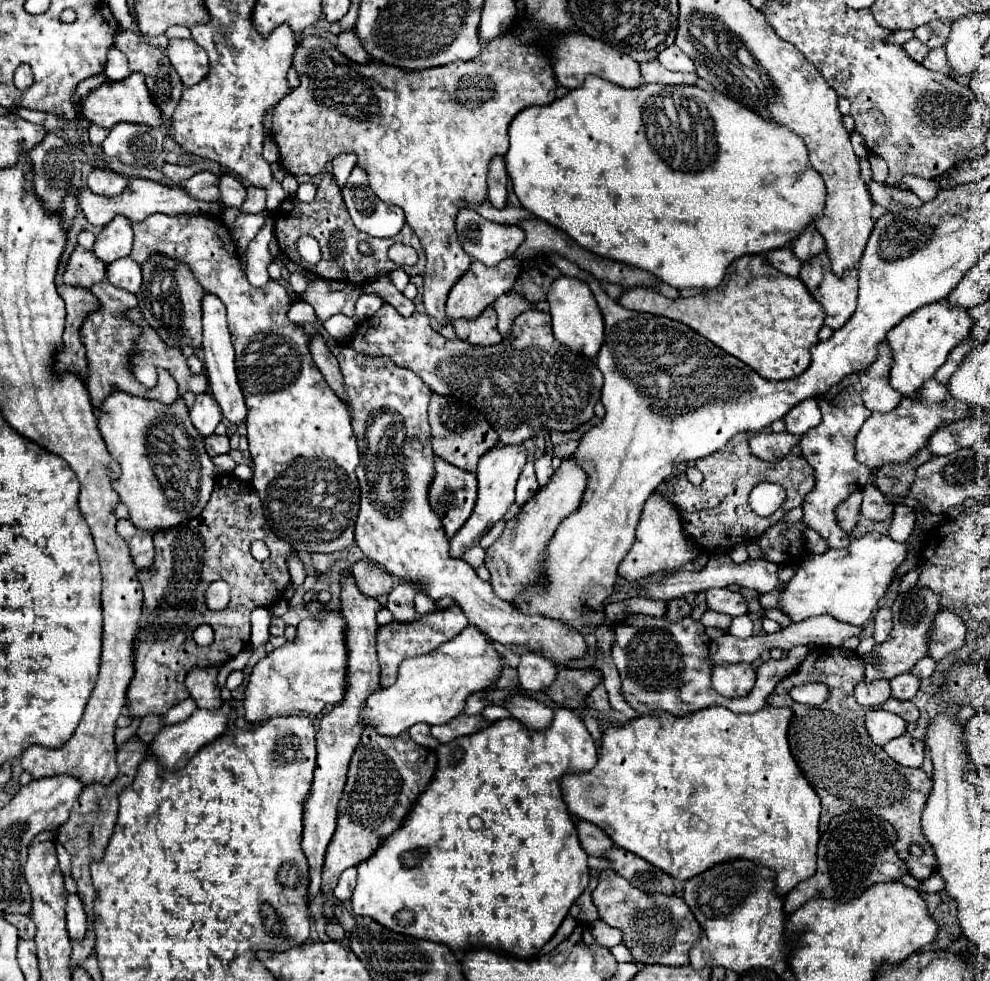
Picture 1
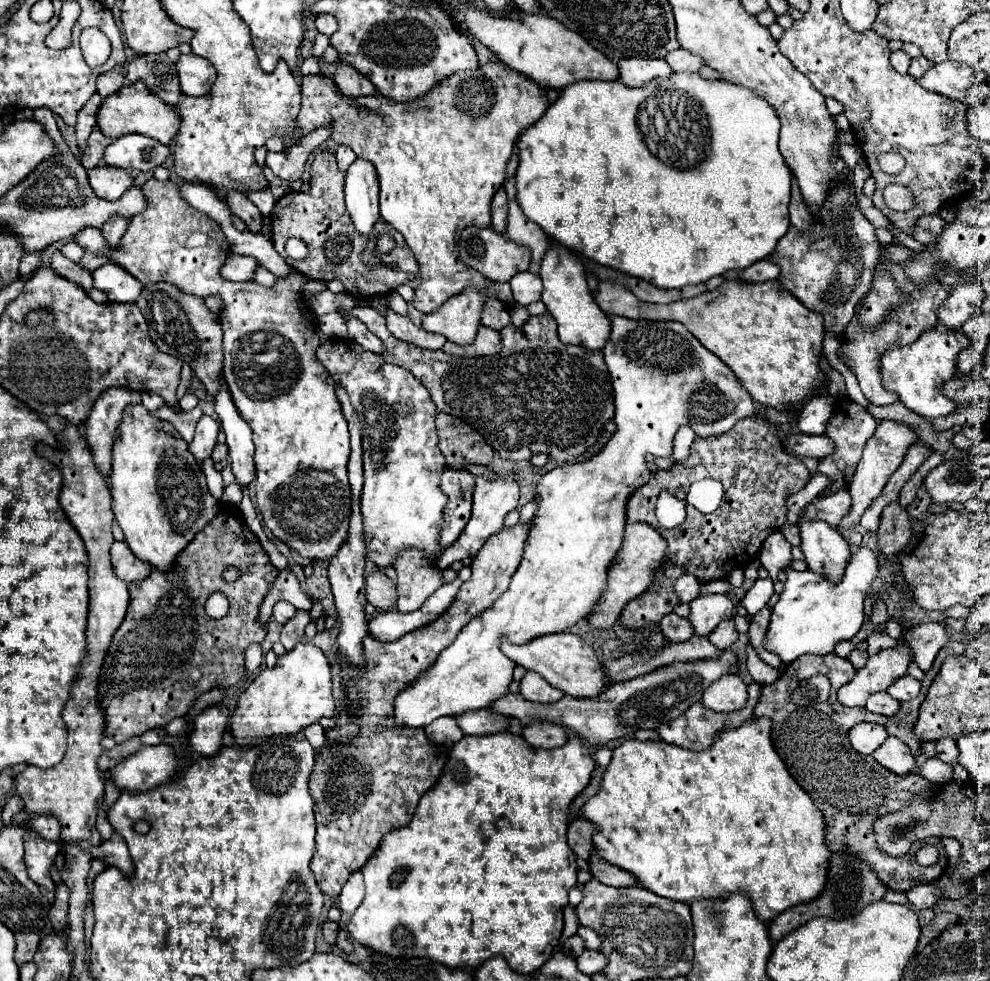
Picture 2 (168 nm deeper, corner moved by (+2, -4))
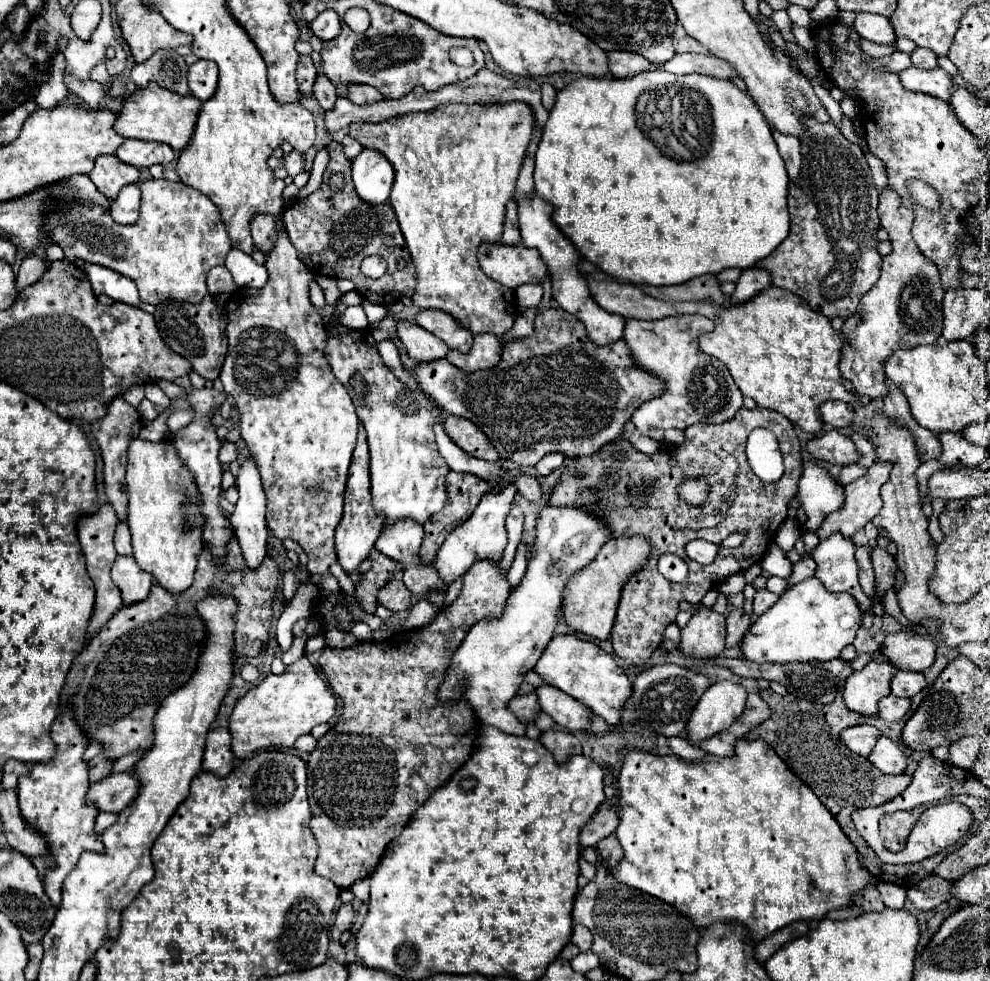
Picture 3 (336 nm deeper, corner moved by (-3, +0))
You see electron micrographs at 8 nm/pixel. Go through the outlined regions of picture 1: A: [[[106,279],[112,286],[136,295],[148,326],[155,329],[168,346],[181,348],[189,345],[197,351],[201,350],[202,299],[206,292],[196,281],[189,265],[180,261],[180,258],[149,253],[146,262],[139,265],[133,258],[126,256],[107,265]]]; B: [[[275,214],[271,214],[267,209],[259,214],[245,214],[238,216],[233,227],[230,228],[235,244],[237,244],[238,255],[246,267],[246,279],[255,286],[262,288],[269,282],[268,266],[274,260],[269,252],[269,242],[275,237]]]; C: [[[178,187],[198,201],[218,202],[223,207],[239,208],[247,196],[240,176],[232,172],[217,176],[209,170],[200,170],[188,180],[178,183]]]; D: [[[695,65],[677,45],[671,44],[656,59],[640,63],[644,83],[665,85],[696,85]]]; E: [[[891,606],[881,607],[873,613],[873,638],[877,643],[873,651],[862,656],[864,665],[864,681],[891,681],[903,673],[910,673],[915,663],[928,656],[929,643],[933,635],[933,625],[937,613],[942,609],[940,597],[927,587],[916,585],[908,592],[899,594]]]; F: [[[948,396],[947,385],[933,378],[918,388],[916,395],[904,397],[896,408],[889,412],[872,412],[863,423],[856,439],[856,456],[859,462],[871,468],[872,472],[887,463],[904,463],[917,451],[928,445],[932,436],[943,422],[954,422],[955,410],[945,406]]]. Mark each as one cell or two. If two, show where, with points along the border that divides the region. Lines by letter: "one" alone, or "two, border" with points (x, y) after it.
A: two, border (140, 264), (141, 287), (136, 295)
B: two, border (270, 213), (266, 217), (264, 224), (248, 242), (242, 258)
C: two, border (219, 176), (217, 186), (221, 203)
D: two, border (656, 58), (656, 61), (667, 69), (694, 72)
E: two, border (891, 606), (890, 633), (886, 640), (877, 643)
F: one

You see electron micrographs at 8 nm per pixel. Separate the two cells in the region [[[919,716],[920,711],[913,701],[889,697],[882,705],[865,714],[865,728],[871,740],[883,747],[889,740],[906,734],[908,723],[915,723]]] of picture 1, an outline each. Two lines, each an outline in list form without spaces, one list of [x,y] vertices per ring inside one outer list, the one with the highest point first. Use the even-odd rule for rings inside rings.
[[[889,697],[886,702],[877,707],[901,716],[907,723],[912,723],[918,720],[920,711],[917,706],[913,704],[913,701],[901,701],[895,698]]]
[[[873,708],[865,714],[865,728],[871,740],[879,746],[885,746],[889,740],[894,740],[906,734],[908,723],[898,714]]]

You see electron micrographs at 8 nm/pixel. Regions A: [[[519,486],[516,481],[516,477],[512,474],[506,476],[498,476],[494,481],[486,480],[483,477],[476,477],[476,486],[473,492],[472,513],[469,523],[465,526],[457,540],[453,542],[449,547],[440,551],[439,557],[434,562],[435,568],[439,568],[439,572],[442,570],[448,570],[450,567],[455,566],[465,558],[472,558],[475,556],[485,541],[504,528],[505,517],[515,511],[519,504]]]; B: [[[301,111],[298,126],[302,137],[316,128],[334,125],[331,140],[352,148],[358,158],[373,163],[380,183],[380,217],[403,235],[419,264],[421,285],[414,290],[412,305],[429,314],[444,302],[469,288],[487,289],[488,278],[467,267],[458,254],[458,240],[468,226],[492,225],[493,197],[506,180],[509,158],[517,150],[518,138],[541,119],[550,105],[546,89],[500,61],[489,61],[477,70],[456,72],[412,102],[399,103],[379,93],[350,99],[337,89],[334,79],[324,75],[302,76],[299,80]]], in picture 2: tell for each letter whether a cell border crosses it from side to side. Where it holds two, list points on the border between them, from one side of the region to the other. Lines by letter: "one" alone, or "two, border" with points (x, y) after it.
A: one
B: one

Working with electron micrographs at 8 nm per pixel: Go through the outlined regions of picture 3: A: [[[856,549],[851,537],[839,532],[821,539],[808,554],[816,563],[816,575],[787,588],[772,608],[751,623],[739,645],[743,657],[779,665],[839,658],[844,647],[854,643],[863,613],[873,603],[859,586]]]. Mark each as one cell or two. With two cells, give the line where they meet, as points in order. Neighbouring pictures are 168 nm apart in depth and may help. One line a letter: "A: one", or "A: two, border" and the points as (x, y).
A: two, border (815, 575), (828, 591), (847, 591), (855, 599), (862, 613)

